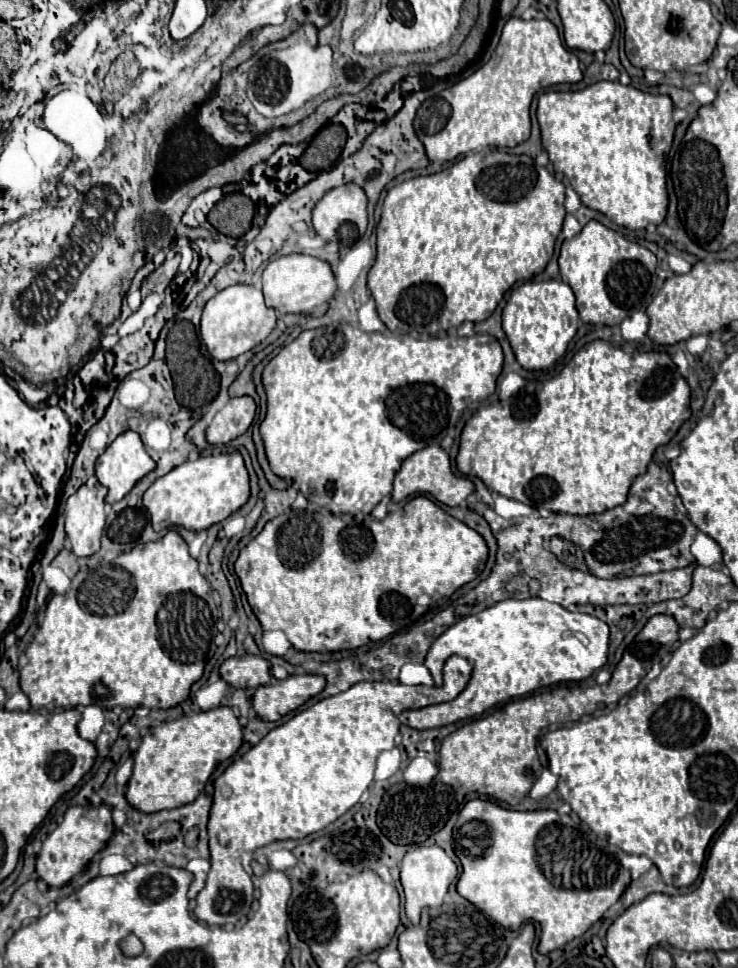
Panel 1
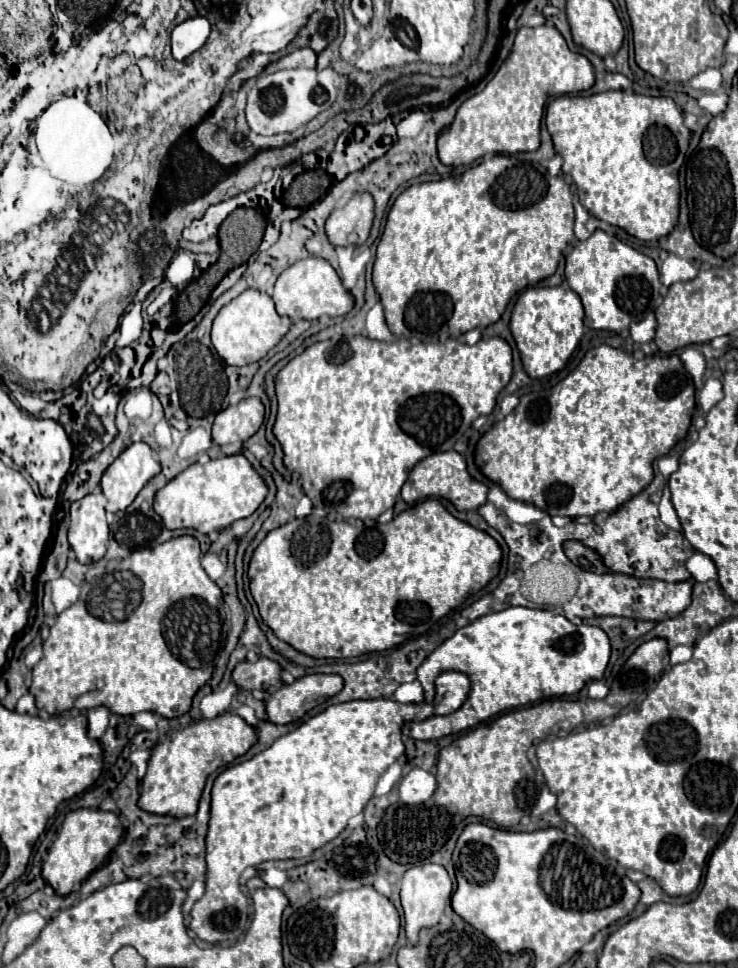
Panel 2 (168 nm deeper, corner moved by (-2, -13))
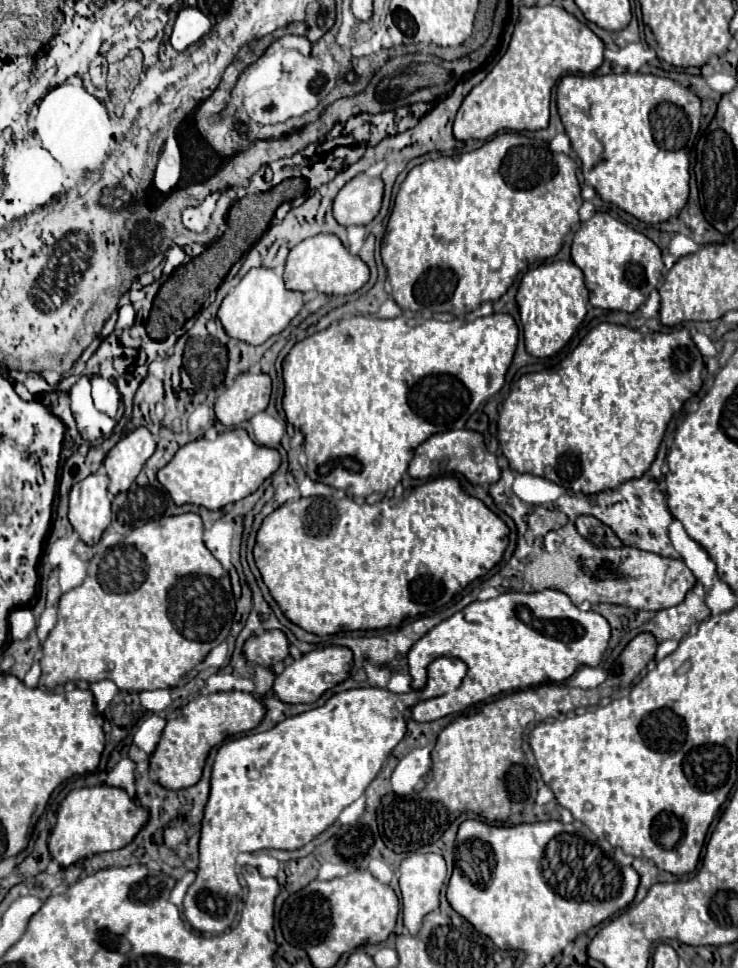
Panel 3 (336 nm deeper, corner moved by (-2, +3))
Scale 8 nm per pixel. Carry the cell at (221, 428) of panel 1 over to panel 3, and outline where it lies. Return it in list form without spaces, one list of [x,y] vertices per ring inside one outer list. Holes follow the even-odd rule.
[[[263,372],[241,374],[233,386],[215,402],[217,420],[223,426],[237,426],[263,412],[271,398],[271,378]]]

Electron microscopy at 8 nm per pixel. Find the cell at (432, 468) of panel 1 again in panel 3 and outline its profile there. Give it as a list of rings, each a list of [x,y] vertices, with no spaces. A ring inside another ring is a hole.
[[[449,430],[433,434],[425,444],[421,444],[409,464],[411,478],[437,478],[445,474],[463,474],[471,484],[495,484],[501,478],[497,458],[485,448],[483,436],[471,430]]]

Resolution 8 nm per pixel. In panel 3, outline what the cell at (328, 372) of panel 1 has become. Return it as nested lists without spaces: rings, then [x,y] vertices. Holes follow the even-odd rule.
[[[491,314],[477,318],[473,322],[441,322],[441,320],[423,320],[423,318],[407,318],[397,316],[391,320],[377,320],[367,316],[351,316],[343,318],[339,322],[333,322],[329,328],[315,332],[313,336],[297,342],[289,354],[283,360],[283,382],[285,382],[285,394],[283,394],[283,410],[287,414],[287,422],[293,424],[297,432],[305,436],[305,454],[307,454],[307,476],[315,482],[321,482],[325,486],[345,490],[351,496],[367,498],[375,492],[387,492],[395,488],[405,474],[415,448],[425,442],[435,432],[443,430],[457,430],[463,428],[467,418],[493,394],[497,394],[505,382],[505,372],[513,360],[515,346],[517,346],[517,324],[509,314]]]

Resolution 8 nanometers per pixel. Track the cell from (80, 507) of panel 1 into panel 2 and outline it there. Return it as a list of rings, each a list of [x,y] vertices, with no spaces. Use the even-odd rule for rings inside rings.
[[[101,492],[87,494],[71,504],[69,544],[81,564],[103,558],[109,540],[109,524],[105,520],[105,496]]]

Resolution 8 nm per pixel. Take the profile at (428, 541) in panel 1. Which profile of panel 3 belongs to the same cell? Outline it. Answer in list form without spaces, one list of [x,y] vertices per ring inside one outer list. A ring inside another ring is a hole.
[[[443,476],[443,478],[433,478],[413,490],[403,492],[401,500],[381,500],[374,504],[366,502],[356,502],[354,497],[345,497],[341,500],[337,498],[299,498],[295,502],[283,504],[281,508],[277,508],[275,512],[271,512],[259,532],[257,532],[257,542],[253,548],[253,556],[255,556],[255,564],[261,572],[263,582],[267,584],[273,600],[277,602],[277,606],[281,608],[281,612],[297,626],[301,626],[303,630],[317,634],[317,636],[331,636],[337,632],[355,632],[355,630],[379,630],[379,628],[389,628],[389,626],[399,626],[409,618],[419,618],[419,616],[431,616],[435,614],[441,606],[445,606],[459,590],[463,590],[469,582],[473,582],[475,578],[483,576],[487,570],[491,570],[501,558],[503,552],[509,544],[509,528],[505,526],[505,522],[491,512],[481,500],[467,496],[461,486],[459,480],[455,480],[453,476]]]

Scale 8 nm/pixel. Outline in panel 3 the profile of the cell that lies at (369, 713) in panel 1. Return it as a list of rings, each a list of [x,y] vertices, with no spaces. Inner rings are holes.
[[[437,658],[429,664],[429,678],[423,690],[413,690],[407,694],[393,694],[385,688],[353,688],[333,694],[323,706],[309,712],[285,718],[275,728],[267,732],[249,734],[223,744],[215,756],[211,772],[209,802],[205,806],[199,854],[201,862],[197,868],[197,878],[189,886],[183,906],[185,918],[199,932],[219,934],[225,932],[235,916],[243,894],[243,888],[235,874],[235,858],[239,852],[257,852],[265,848],[297,850],[327,830],[341,810],[355,802],[365,788],[379,774],[383,762],[391,750],[405,736],[403,706],[415,706],[417,702],[447,694],[463,682],[467,666],[459,658]]]

